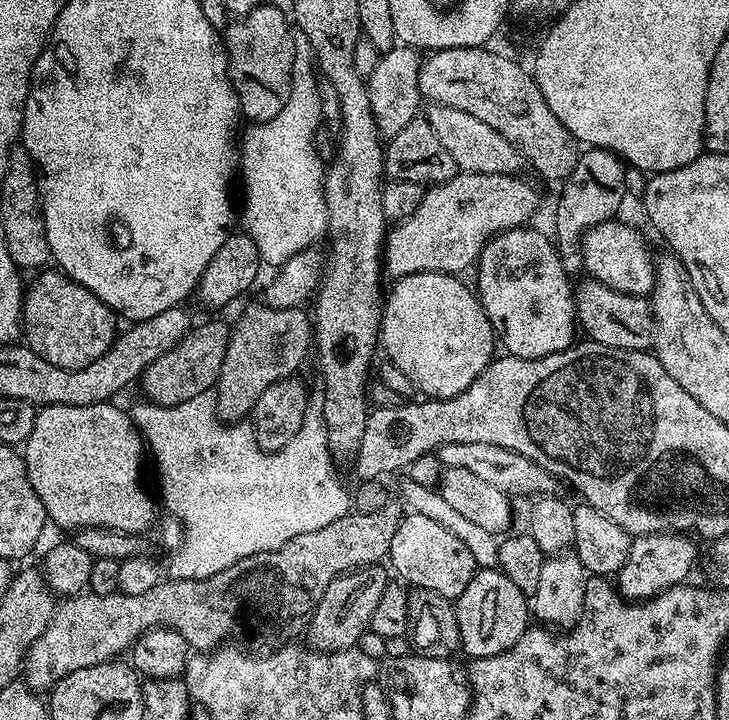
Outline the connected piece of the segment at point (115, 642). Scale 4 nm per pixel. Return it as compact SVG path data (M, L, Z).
M389 506L378 510L374 514L362 514L361 512L352 510L347 516L338 518L335 524L330 526L322 526L322 530L310 530L310 534L298 534L298 538L294 538L289 544L282 545L278 550L270 550L269 552L259 552L252 554L246 558L242 558L238 562L234 562L234 566L230 566L226 570L222 570L218 574L214 574L209 580L174 580L171 578L165 579L163 582L156 584L150 590L146 590L142 594L126 594L117 590L109 596L94 596L91 594L81 594L78 596L67 597L57 607L55 614L52 615L52 620L46 626L46 630L42 630L42 634L30 646L28 655L24 657L22 665L22 680L29 688L33 690L50 690L54 685L68 674L74 674L76 670L81 670L82 667L90 667L104 661L111 661L113 658L119 657L119 652L127 653L133 642L144 632L148 632L152 628L172 628L178 634L182 634L182 638L186 638L189 649L196 652L211 652L213 648L223 645L225 642L240 642L240 639L249 640L252 644L261 644L261 649L275 650L282 648L286 644L291 644L297 639L296 635L303 633L307 629L311 619L312 611L316 608L316 604L322 598L322 594L326 594L326 586L330 586L330 582L334 582L334 578L345 572L354 572L358 568L365 568L371 564L380 564L385 559L390 550L390 542L394 542L394 530L398 530L402 516L401 513L396 513L395 507Z

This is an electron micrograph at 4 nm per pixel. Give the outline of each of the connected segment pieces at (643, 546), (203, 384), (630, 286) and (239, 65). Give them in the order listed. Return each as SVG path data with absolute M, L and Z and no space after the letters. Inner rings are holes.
M656 533L635 537L631 544L630 554L622 570L616 575L616 585L621 596L632 602L652 599L658 593L685 583L694 566L696 543L683 533Z
M208 320L205 324L197 323L191 332L160 358L154 358L150 366L140 375L138 388L144 391L143 399L150 404L161 404L169 408L182 402L190 402L190 398L198 398L198 394L211 392L216 387L216 380L222 370L222 362L226 358L226 348L232 337L229 325L220 320Z
M613 218L596 224L584 235L582 245L584 254L583 269L593 280L610 286L610 290L618 290L622 294L634 294L647 297L656 285L656 261L654 252L648 249L644 236L635 232L628 224L623 224L620 218Z
M266 2L250 10L250 14L233 19L223 33L228 53L228 75L232 78L245 121L264 124L281 113L286 102L290 102L296 47L292 37L293 25L286 12L285 16L282 9Z

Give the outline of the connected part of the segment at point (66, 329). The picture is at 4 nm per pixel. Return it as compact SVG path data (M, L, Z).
M44 270L24 293L22 336L27 347L34 350L46 362L63 368L90 366L94 358L102 358L118 335L118 317L94 294L65 276L59 270Z

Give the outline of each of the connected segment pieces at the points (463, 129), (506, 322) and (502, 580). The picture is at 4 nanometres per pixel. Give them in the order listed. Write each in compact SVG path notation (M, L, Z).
M429 103L427 108L428 125L434 130L434 134L438 134L438 139L442 141L442 146L446 146L450 158L454 158L459 171L507 176L515 176L525 171L523 168L526 168L526 161L518 146L514 146L510 138L498 134L494 126L486 126L482 118L474 118L474 114L466 114L466 110L458 110L445 104Z
M532 227L511 228L492 237L474 265L475 291L503 351L527 360L573 347L578 329L574 288L568 285L570 274L562 266L557 245Z
M481 568L473 576L472 580L466 586L466 590L462 590L460 596L455 597L454 605L456 609L458 634L460 635L460 648L462 652L468 655L468 658L478 656L493 656L494 654L502 654L502 650L510 650L510 646L514 646L514 642L518 642L518 638L522 638L524 631L530 626L530 600L529 597L522 594L522 590L518 590L518 586L514 586L514 582L510 582L510 578L506 578L506 574L496 568Z

